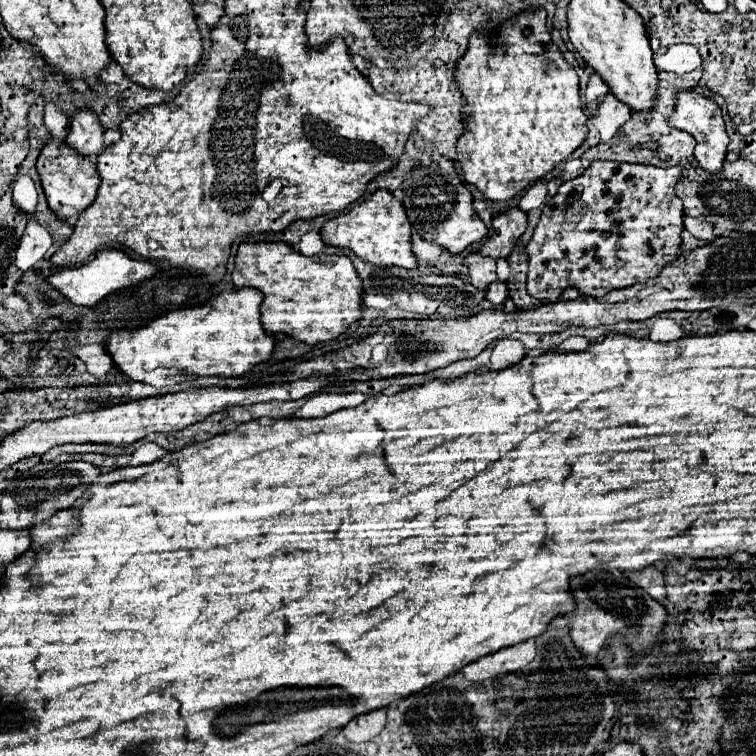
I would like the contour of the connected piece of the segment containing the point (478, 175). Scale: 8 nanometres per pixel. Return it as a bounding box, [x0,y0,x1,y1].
[456,10,588,202]

